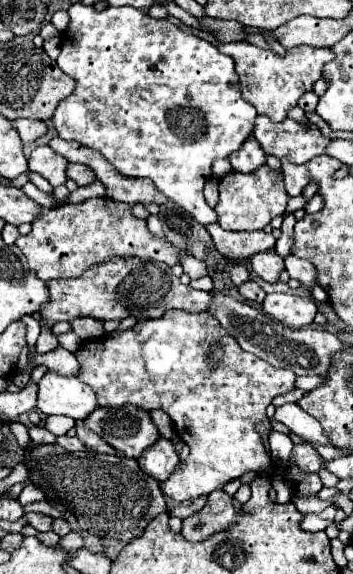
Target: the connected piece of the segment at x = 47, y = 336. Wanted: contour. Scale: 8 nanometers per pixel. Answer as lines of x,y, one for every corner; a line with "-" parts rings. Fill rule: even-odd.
35,313
35,315
32,315
32,317
38,320
41,327
41,333
36,342
37,352
44,354
59,347
59,342
57,341
56,336
47,329
41,314

